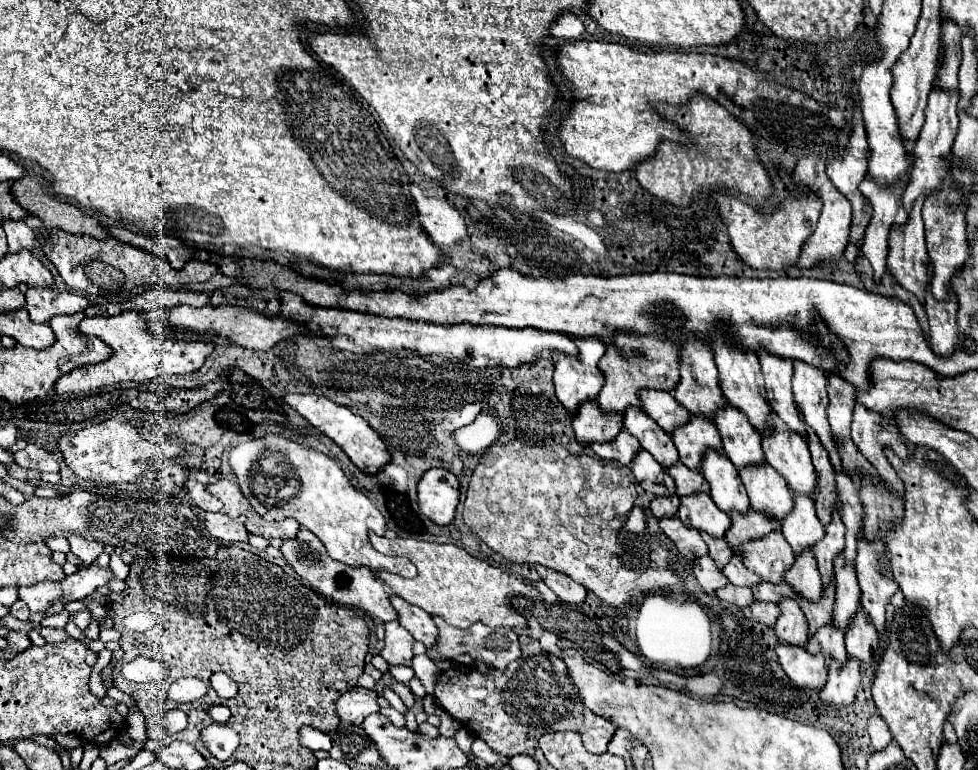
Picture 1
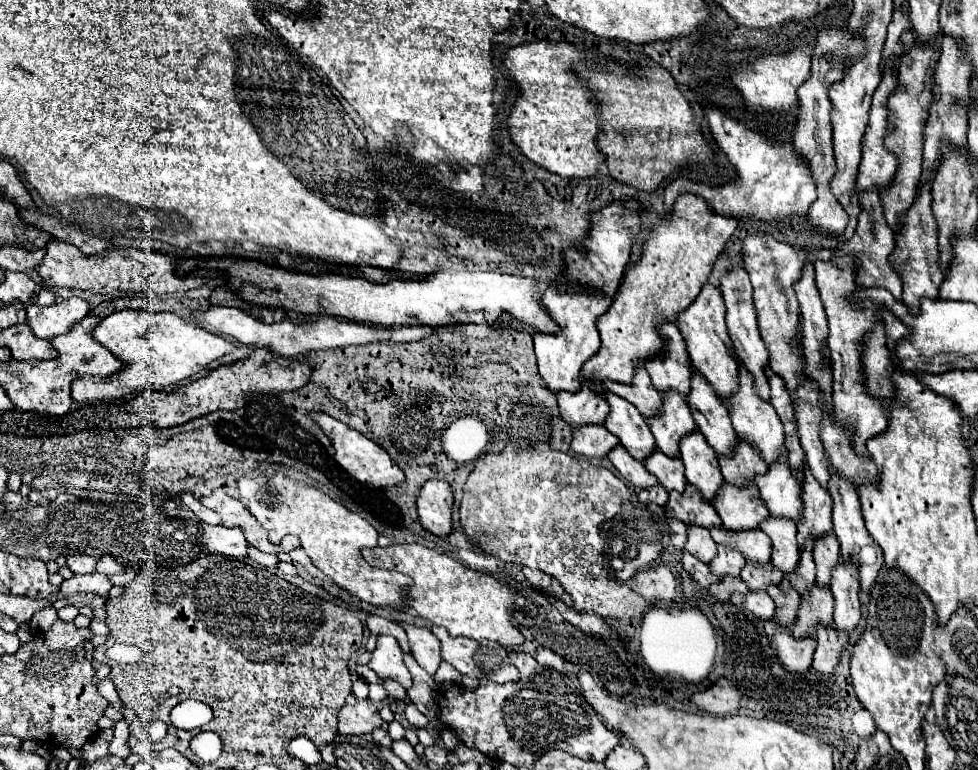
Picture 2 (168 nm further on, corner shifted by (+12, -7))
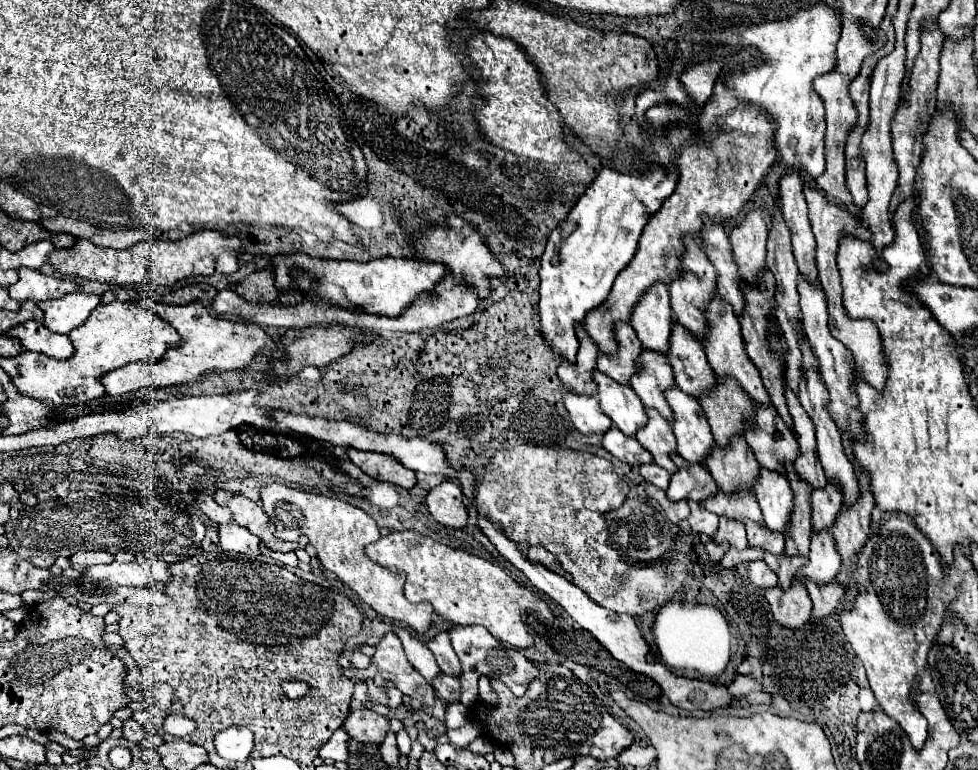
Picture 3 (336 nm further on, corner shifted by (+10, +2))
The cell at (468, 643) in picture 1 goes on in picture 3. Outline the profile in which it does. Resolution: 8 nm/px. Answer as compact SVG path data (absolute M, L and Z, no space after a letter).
M453 625L449 629L449 637L451 637L451 645L461 661L461 703L465 707L473 705L475 703L475 695L477 695L477 679L481 675L487 675L487 677L495 677L495 679L501 679L511 691L513 695L521 697L527 689L527 685L537 677L537 669L527 661L527 657L519 651L519 649L513 649L513 647L505 647L499 639L495 639L487 629L479 627L479 625Z

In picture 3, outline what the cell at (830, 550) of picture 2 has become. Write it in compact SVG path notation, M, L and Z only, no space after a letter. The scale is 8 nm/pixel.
M827 483L825 489L815 489L811 495L813 507L813 529L819 533L823 529L831 529L839 509L843 507L843 497L839 497L839 489Z

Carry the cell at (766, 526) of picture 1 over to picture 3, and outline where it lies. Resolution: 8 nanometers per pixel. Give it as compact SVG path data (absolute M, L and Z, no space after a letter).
M743 437L731 441L727 449L715 447L707 457L707 469L713 475L719 491L725 495L735 495L741 489L753 491L759 479L759 463L749 451Z

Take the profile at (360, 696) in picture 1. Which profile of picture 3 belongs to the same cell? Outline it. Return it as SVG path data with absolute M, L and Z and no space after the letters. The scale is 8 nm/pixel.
M357 709L349 711L343 727L349 733L349 737L361 743L383 743L389 731L389 719L385 715L377 715L371 709Z

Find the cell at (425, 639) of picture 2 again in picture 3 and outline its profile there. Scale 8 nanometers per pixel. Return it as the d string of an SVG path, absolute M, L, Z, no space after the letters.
M443 631L443 633L437 633L433 639L427 641L427 647L433 651L435 659L437 659L437 665L441 667L443 673L449 673L449 675L455 675L459 677L461 675L461 665L459 665L459 659L451 647L451 641L449 641L449 635Z

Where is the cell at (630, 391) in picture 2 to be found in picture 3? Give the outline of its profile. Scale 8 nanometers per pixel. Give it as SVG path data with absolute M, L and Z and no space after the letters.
M617 323L615 333L617 333L617 343L619 343L619 353L615 357L607 357L599 353L597 369L605 373L607 377L619 381L621 385L629 385L631 377L641 369L639 357L643 353L643 345L639 343L633 327L627 323Z

